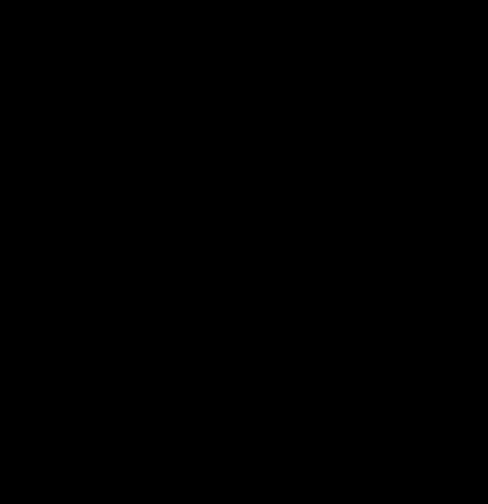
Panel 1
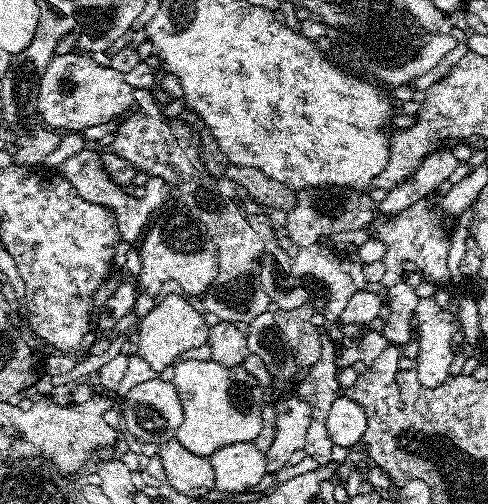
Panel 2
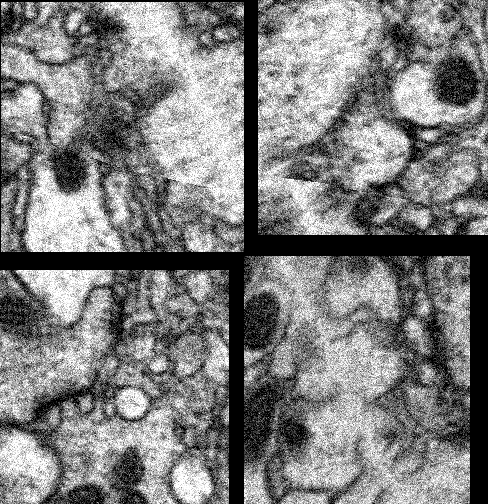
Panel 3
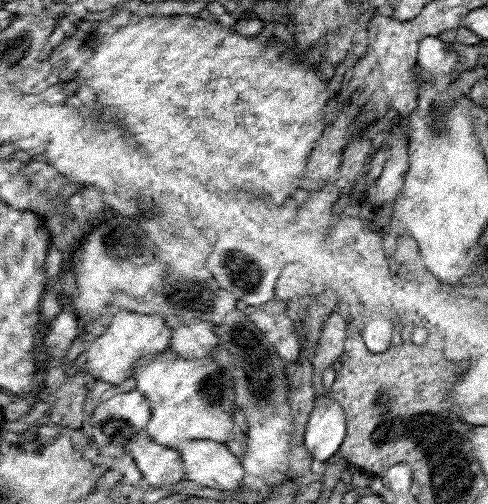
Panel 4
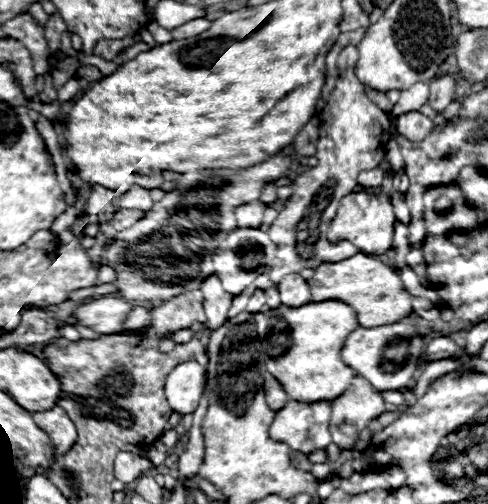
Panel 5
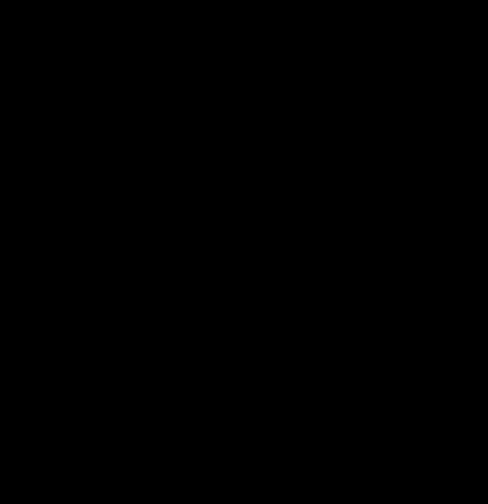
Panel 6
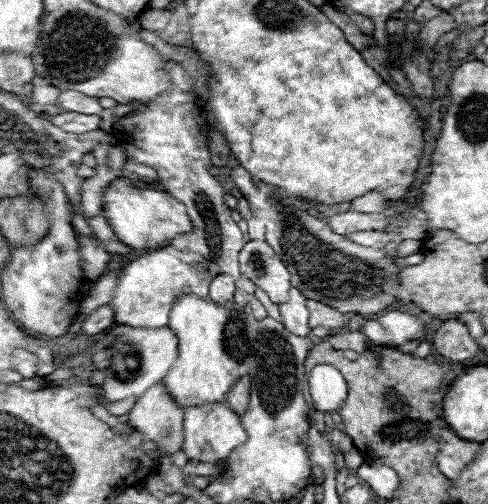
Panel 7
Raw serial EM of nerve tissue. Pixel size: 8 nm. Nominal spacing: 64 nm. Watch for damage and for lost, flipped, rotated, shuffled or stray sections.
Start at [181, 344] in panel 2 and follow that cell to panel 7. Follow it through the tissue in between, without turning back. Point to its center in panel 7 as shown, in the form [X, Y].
[173, 271]

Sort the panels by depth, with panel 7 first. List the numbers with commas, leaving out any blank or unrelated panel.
7, 5, 3, 4, 2

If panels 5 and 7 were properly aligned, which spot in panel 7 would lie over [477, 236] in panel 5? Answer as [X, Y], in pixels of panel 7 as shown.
[13, 223]

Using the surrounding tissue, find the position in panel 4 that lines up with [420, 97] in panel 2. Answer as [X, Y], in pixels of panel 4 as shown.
[341, 74]

